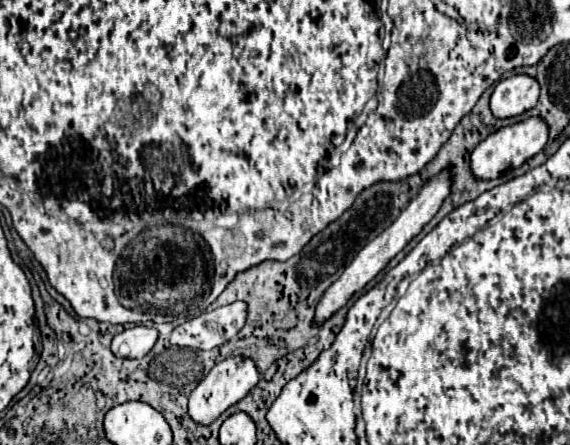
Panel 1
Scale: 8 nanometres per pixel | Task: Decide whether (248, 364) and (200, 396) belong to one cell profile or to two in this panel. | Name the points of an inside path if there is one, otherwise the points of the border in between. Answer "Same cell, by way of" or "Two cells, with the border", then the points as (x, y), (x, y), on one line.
Same cell, by way of (227, 381), (199, 393)

